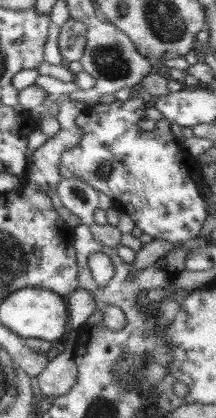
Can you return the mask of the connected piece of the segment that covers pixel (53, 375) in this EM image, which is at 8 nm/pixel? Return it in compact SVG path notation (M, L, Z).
M69 342L36 376L39 379L39 390L49 399L63 397L75 385L77 370L73 361L74 346Z

